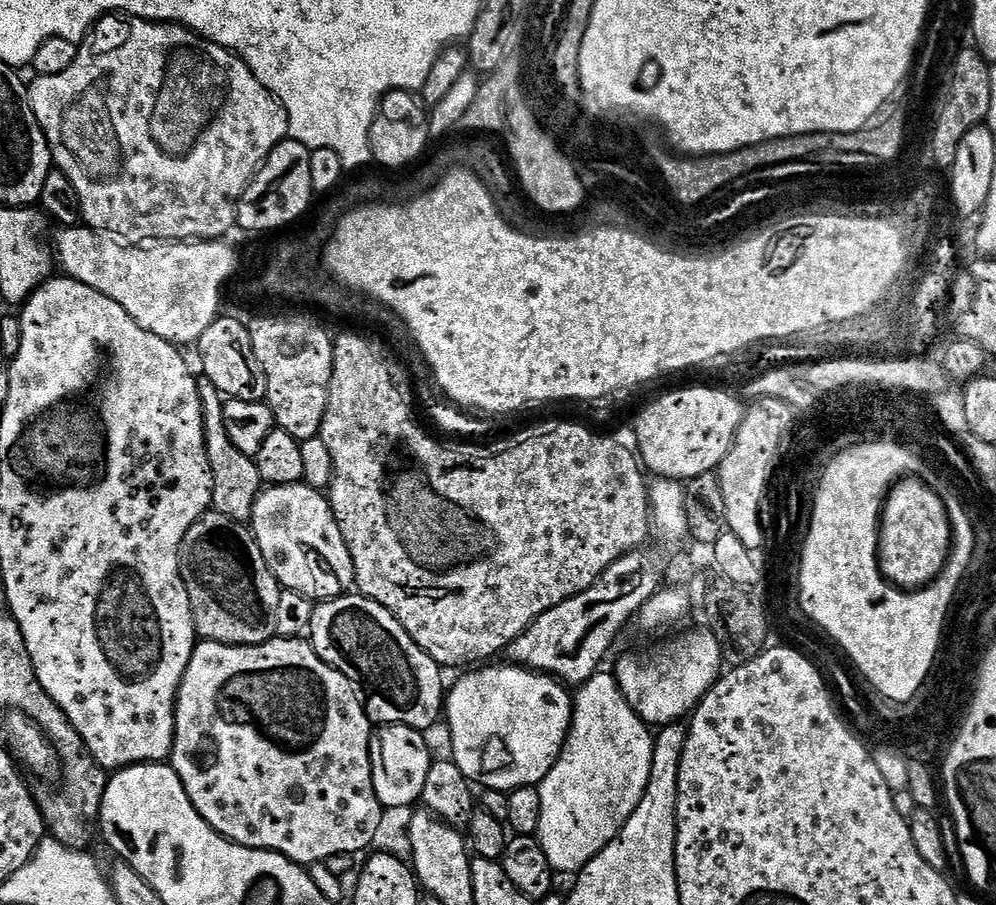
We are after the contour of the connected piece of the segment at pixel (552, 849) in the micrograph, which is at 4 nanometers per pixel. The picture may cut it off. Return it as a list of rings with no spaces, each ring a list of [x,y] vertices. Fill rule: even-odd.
[[[601,670],[595,672],[585,684],[581,684],[575,689],[574,699],[572,701],[572,725],[568,731],[566,742],[562,746],[562,754],[558,758],[558,762],[554,762],[550,774],[546,774],[544,781],[538,785],[540,797],[542,798],[542,818],[538,818],[538,830],[536,831],[535,837],[540,841],[542,850],[546,850],[546,858],[550,861],[553,873],[572,872],[571,874],[579,874],[583,872],[584,867],[623,830],[626,826],[626,822],[630,818],[630,814],[634,814],[634,810],[638,810],[638,802],[642,802],[644,791],[650,782],[652,765],[657,763],[658,760],[656,748],[652,745],[652,732],[653,729],[645,724],[642,717],[633,710],[630,706],[630,702],[626,702],[626,698],[618,686],[615,675],[613,675],[611,671]]]

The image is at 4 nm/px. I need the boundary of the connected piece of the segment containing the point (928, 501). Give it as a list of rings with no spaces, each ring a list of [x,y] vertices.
[[[905,478],[892,486],[880,517],[880,573],[901,590],[927,588],[948,565],[952,523],[942,498],[928,484]]]

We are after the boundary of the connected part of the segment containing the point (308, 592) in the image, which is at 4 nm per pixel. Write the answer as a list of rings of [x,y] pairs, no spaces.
[[[303,482],[265,487],[254,504],[250,527],[281,589],[323,602],[349,595],[356,588],[350,550],[338,530],[329,497],[321,489]]]

